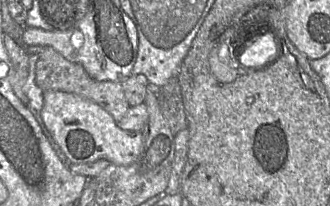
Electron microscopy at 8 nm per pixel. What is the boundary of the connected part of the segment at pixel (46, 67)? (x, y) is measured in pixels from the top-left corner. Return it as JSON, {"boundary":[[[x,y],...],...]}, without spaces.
{"boundary":[[[44,46],[36,64],[36,83],[43,90],[63,91],[77,94],[100,105],[118,123],[130,108],[122,83],[97,81],[89,76],[82,65],[67,60],[51,46]]]}

